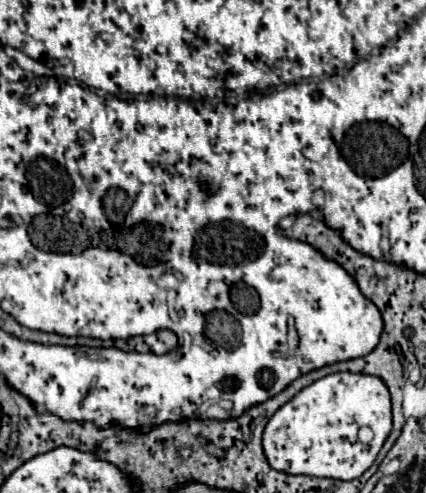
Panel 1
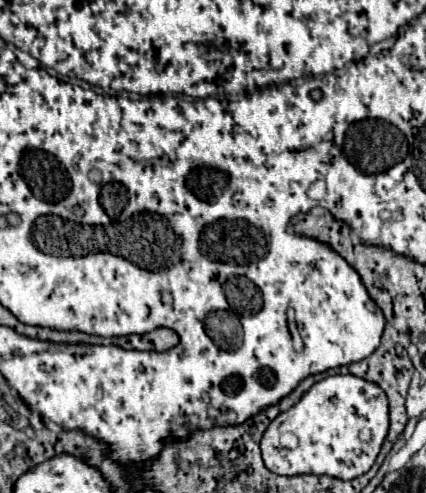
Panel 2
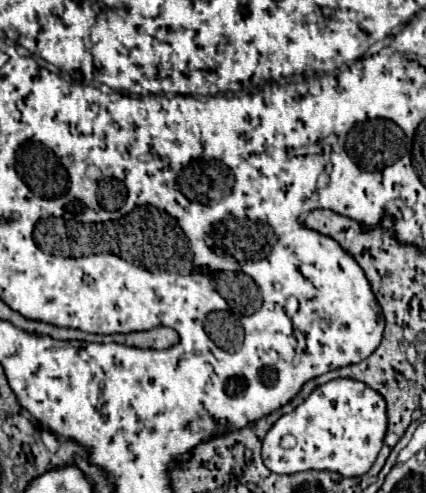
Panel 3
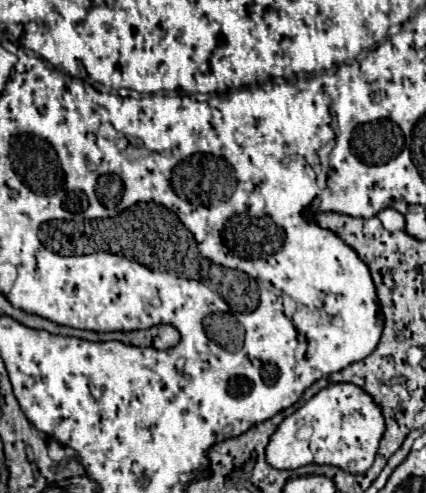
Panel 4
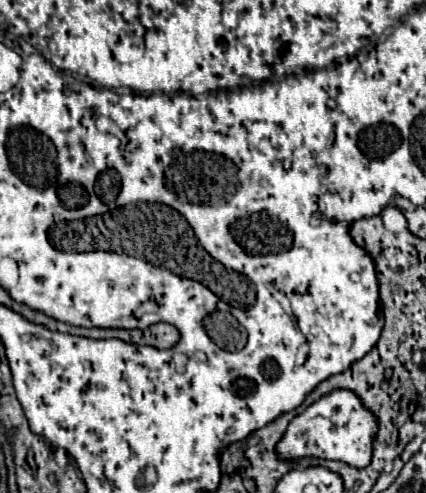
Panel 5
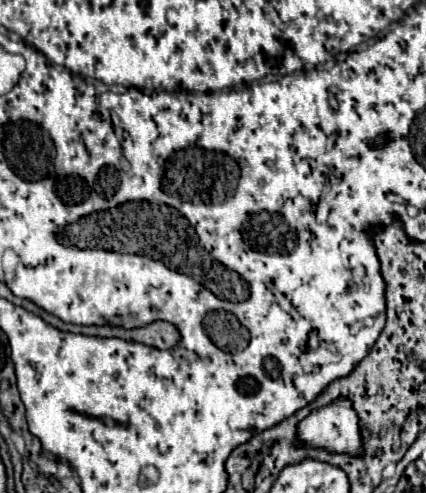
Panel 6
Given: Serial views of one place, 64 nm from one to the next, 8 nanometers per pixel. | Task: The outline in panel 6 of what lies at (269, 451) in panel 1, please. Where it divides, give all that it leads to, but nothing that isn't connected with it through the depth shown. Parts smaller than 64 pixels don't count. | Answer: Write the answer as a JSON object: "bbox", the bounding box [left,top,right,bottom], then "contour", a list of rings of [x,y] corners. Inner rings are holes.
{"bbox":[296,400,364,456],"contour":[[[334,400],[328,406],[312,410],[300,424],[296,424],[296,442],[300,446],[310,448],[322,448],[326,452],[336,454],[348,454],[348,456],[364,456],[364,442],[360,432],[360,418],[356,416],[356,410],[352,408],[352,400]]]}

